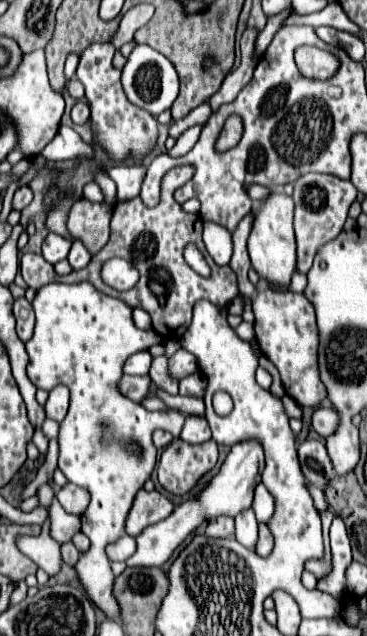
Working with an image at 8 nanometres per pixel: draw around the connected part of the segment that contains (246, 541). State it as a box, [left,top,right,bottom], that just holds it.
[236,508,258,550]

